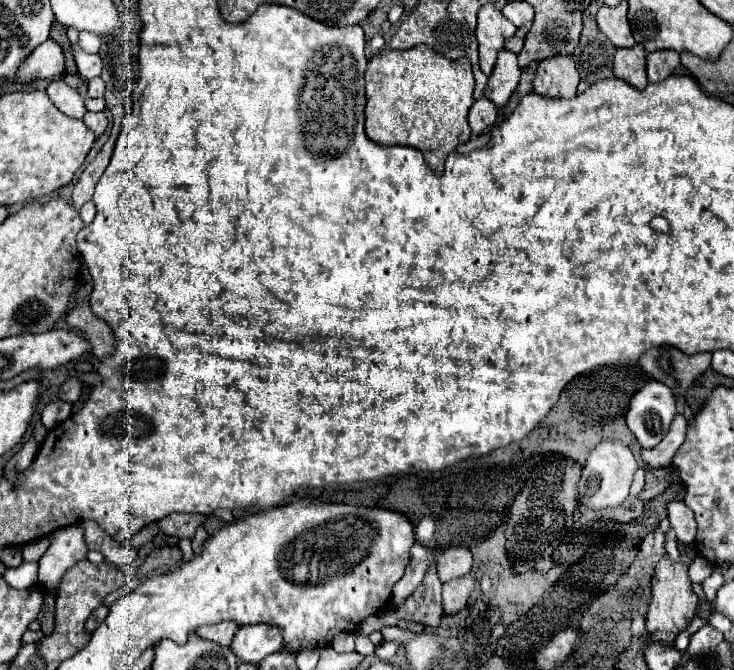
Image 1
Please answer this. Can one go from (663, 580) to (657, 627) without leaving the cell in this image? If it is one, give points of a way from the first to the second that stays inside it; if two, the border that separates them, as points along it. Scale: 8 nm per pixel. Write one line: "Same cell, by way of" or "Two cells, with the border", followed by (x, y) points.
Same cell, by way of (662, 605)

